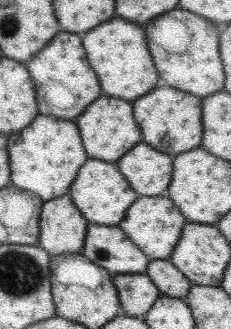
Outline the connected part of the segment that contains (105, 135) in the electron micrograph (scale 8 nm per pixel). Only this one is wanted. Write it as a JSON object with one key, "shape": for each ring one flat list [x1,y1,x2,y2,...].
{"shape":[[98,97,97,101,89,104,83,113,77,116,75,125,81,138,81,144,87,157,95,157,101,161,115,163,124,153,127,153,137,141,141,141,141,131,133,121,131,107,127,101,115,97]]}

